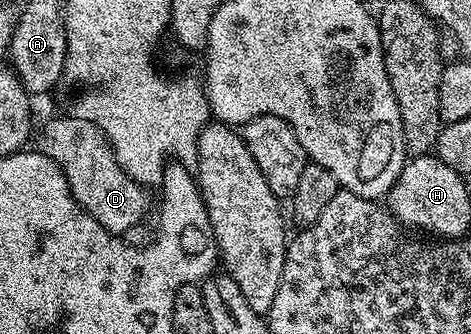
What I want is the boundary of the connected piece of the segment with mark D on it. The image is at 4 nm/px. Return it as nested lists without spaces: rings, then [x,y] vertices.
[[[66,116],[53,118],[41,130],[40,153],[46,154],[67,176],[69,191],[84,210],[103,228],[121,236],[131,225],[146,221],[145,213],[149,210],[150,191],[141,186],[115,160],[109,141],[95,124],[82,118]]]

